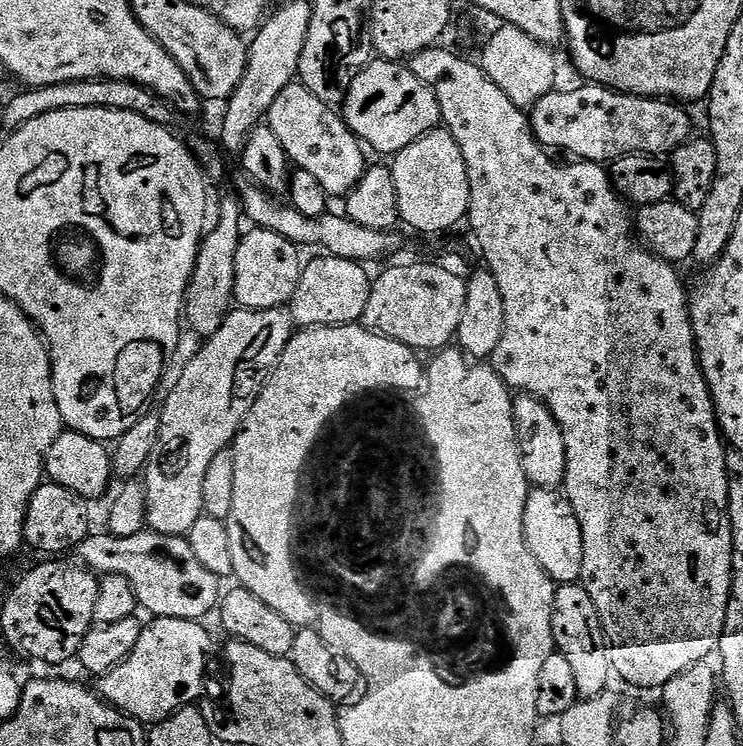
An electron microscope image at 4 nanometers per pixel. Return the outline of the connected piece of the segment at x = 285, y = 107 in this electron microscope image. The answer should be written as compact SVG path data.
M293 82L290 86L286 86L286 90L282 90L278 98L274 98L266 117L266 123L274 130L274 134L278 134L278 142L282 142L282 150L286 150L289 161L296 168L306 170L306 174L318 178L322 190L326 190L329 197L347 197L354 185L362 178L366 167L365 145L357 140L355 134L348 128L343 115L333 105L322 102L322 98L315 96L305 84Z

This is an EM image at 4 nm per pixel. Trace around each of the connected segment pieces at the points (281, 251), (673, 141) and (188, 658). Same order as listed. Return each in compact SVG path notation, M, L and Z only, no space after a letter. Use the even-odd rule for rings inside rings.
M249 227L240 237L238 254L234 254L235 303L242 308L283 308L289 303L300 281L301 249L291 244L282 234L274 234L265 228Z
M591 82L583 86L585 88L572 88L569 92L553 90L532 105L530 109L532 135L536 137L541 148L551 150L553 153L565 152L568 155L565 157L576 162L604 164L623 156L633 156L635 152L654 157L664 154L660 152L671 154L688 143L693 135L692 120L680 109L683 107L679 103L651 96L629 96L626 92L613 92L610 88Z
M161 616L149 619L126 662L95 681L100 699L111 704L117 713L144 726L157 724L171 712L195 705L204 692L204 671L212 648L212 636L204 626L199 620Z

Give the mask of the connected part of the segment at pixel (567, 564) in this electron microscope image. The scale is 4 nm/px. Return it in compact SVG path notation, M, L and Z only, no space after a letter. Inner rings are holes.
M536 488L529 491L524 503L524 541L534 554L534 562L546 570L546 574L556 583L575 584L582 574L582 526L569 506L567 499L559 491L551 488Z

